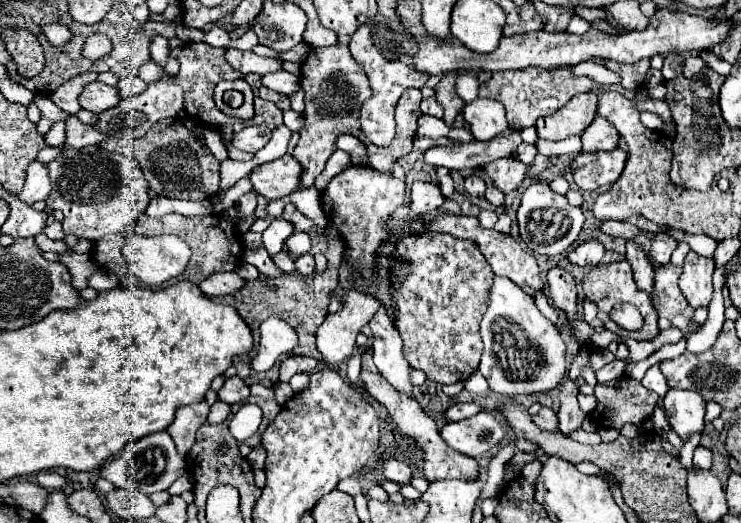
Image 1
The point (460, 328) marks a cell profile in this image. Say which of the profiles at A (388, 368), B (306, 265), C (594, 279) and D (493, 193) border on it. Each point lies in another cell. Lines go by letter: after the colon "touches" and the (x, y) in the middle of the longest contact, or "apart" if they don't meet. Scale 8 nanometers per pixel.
A: touches (402, 343)
B: apart
C: apart
D: apart

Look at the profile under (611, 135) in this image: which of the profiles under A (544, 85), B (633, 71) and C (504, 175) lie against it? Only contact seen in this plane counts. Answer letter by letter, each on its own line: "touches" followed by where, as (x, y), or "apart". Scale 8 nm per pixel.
A: apart
B: apart
C: apart

